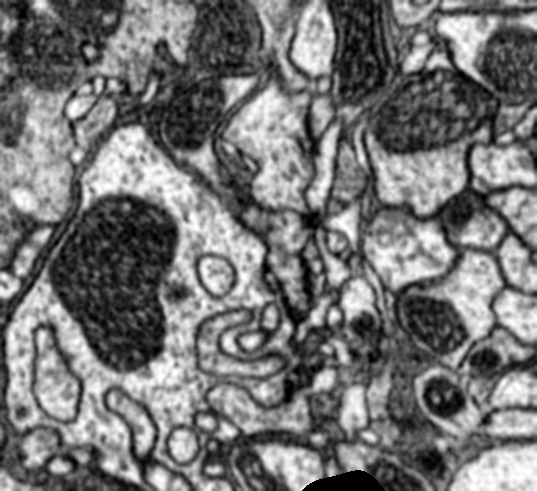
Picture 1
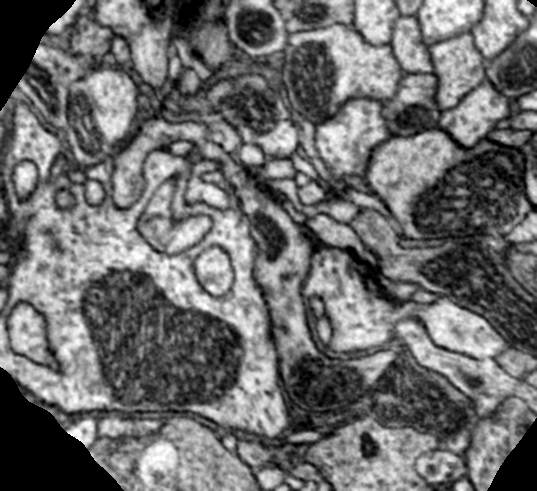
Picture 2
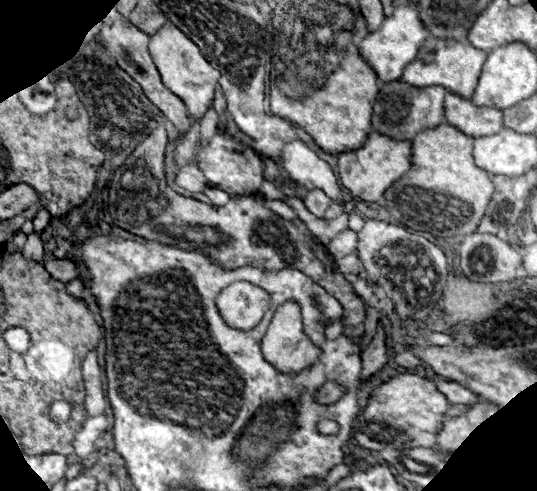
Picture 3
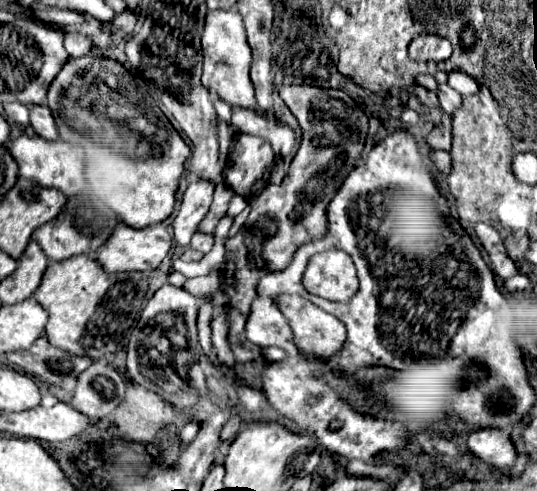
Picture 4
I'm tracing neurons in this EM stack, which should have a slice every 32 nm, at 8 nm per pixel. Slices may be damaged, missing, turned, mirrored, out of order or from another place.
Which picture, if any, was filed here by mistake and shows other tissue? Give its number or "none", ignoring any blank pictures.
none

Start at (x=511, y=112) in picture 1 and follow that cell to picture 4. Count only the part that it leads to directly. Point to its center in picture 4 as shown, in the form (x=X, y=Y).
(x=41, y=119)

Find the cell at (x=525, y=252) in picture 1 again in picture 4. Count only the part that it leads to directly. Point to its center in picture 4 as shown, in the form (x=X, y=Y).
(x=16, y=287)

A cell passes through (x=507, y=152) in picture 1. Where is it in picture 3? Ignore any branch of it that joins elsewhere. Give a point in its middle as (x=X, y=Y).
(x=388, y=51)

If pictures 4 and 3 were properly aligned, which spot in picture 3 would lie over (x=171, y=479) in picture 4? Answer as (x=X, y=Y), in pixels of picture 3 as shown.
(x=483, y=364)

